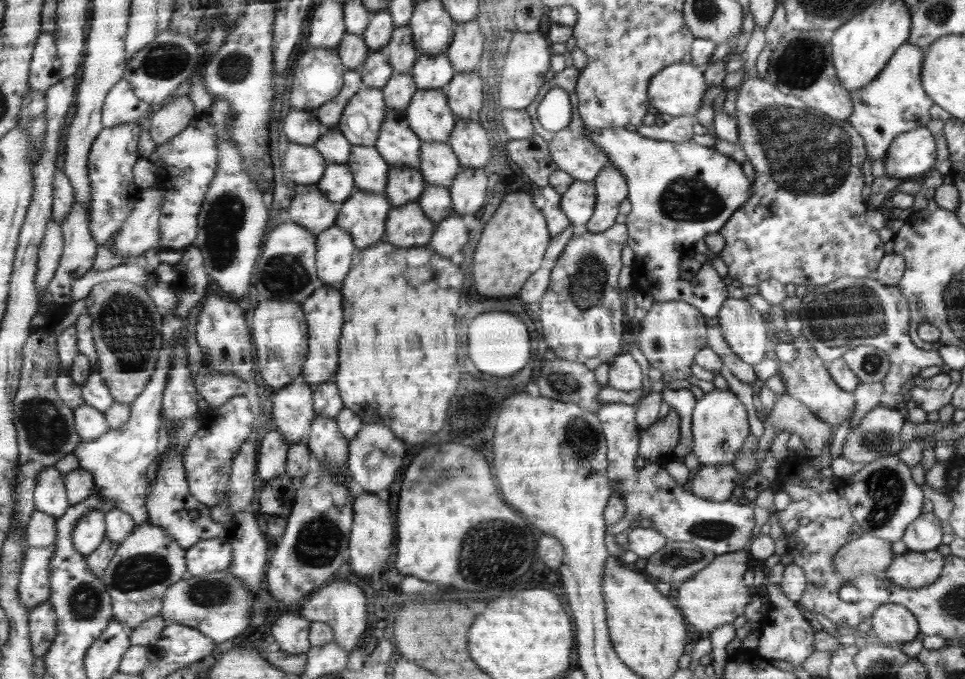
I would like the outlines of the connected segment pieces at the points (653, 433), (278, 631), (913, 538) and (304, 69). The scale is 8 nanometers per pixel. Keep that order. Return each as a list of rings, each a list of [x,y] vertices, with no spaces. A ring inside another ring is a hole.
[[[671,408],[664,419],[659,419],[650,428],[642,430],[640,436],[639,455],[651,460],[663,455],[672,455],[680,434],[678,413]]]
[[[288,610],[282,614],[272,626],[273,637],[280,644],[280,651],[286,655],[308,653],[311,649],[310,641],[311,621],[298,610]]]
[[[933,512],[922,513],[906,527],[902,542],[910,551],[934,550],[942,544],[942,524]]]
[[[310,48],[298,58],[294,70],[293,86],[290,90],[290,106],[294,110],[319,109],[338,96],[343,88],[343,74],[346,70],[337,49]]]

